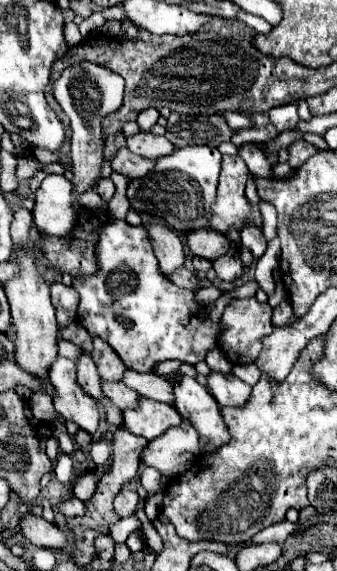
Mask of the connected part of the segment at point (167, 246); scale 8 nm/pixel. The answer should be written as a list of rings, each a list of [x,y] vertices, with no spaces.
[[[146,222],[144,228],[152,242],[152,250],[160,262],[160,270],[164,274],[170,274],[180,268],[184,264],[184,250],[174,230],[168,228],[164,222]]]

